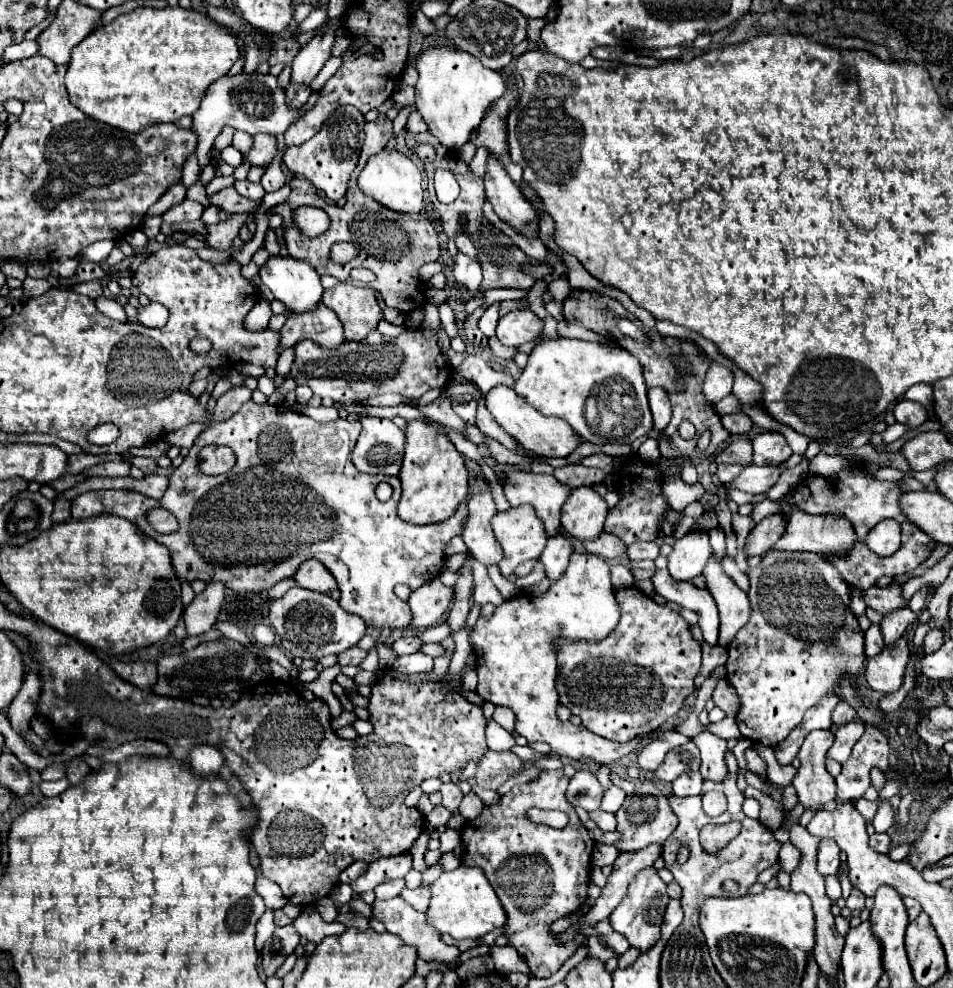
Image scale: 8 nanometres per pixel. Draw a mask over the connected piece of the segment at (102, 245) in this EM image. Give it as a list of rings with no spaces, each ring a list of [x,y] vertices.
[[[113,240],[98,241],[86,247],[81,255],[86,262],[98,263],[106,260],[114,246]]]

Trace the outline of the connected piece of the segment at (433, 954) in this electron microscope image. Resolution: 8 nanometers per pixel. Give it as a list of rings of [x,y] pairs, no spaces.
[[[396,896],[386,902],[374,902],[374,916],[386,926],[388,932],[400,936],[404,944],[416,946],[422,960],[458,962],[460,950],[446,946],[440,940],[440,932],[426,922],[426,916],[416,912],[404,898]]]

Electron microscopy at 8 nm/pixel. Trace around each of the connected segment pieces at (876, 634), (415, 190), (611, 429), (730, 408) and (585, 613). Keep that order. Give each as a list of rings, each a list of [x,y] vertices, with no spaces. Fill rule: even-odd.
[[[872,624],[864,634],[866,634],[866,646],[864,646],[866,656],[876,656],[876,652],[880,652],[880,648],[884,648],[880,628],[876,624]]]
[[[382,148],[378,154],[370,156],[366,166],[364,166],[364,172],[360,172],[358,176],[358,188],[378,200],[380,204],[396,210],[396,212],[410,212],[410,214],[418,214],[422,212],[424,204],[422,204],[422,174],[420,174],[420,168],[414,164],[414,160],[400,152],[400,150],[388,150],[388,148]]]
[[[548,340],[538,344],[528,364],[516,382],[516,392],[520,392],[530,406],[534,406],[544,416],[558,416],[566,420],[572,430],[586,442],[592,444],[630,444],[636,438],[652,430],[652,414],[646,398],[646,384],[640,372],[640,362],[628,356],[624,348],[604,348],[598,342],[584,340]],[[620,382],[616,386],[608,386]],[[586,400],[588,400],[588,420],[586,420]],[[588,426],[596,428],[596,432]]]
[[[728,394],[724,400],[720,400],[716,406],[716,412],[720,414],[720,416],[724,416],[724,414],[732,414],[732,412],[738,412],[740,410],[740,404],[738,404],[738,398],[734,396],[734,394]]]
[[[572,554],[570,566],[564,572],[564,576],[556,582],[552,582],[550,590],[542,598],[534,596],[518,596],[514,600],[506,600],[500,606],[496,606],[494,614],[486,619],[479,616],[474,625],[474,632],[470,642],[474,648],[474,654],[478,658],[478,688],[476,692],[482,696],[482,700],[492,702],[496,706],[508,706],[516,714],[516,730],[528,740],[528,742],[548,742],[552,750],[558,756],[580,760],[580,758],[594,758],[598,764],[610,764],[614,760],[620,760],[628,756],[630,752],[636,752],[640,742],[628,740],[628,742],[612,742],[606,738],[596,736],[584,726],[574,726],[572,722],[560,722],[556,716],[558,706],[558,692],[554,688],[556,684],[556,638],[572,638],[572,640],[602,640],[606,638],[620,620],[620,606],[614,596],[614,588],[610,582],[610,566],[606,560],[600,560],[592,554]]]

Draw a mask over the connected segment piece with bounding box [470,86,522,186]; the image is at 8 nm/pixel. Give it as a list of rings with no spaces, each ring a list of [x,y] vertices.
[[[506,86],[506,92],[492,104],[485,118],[478,124],[478,128],[472,132],[470,142],[474,146],[484,146],[490,152],[494,152],[498,156],[498,160],[504,164],[510,178],[520,186],[522,184],[522,168],[506,156],[506,124],[504,124],[504,120],[515,107],[514,86]]]

